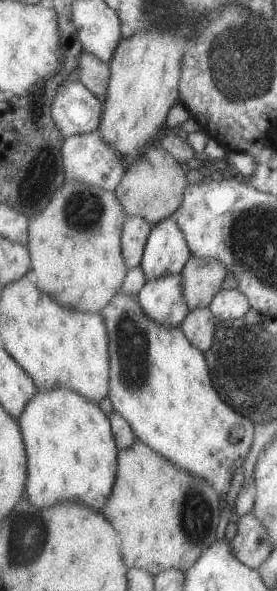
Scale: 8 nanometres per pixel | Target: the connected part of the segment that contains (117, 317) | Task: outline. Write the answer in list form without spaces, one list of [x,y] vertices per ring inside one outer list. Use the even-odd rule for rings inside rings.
[[[122,288],[111,298],[111,301],[104,306],[100,311],[102,318],[105,322],[105,327],[108,335],[108,354],[109,354],[109,393],[108,397],[113,404],[113,409],[130,425],[134,436],[142,441],[147,447],[150,447],[154,452],[157,452],[160,456],[163,456],[171,463],[175,463],[175,466],[189,472],[201,479],[204,479],[207,483],[210,483],[215,491],[224,498],[230,487],[231,481],[238,468],[244,465],[245,460],[250,452],[253,444],[255,424],[245,418],[243,414],[239,414],[235,408],[231,408],[227,402],[221,400],[221,396],[217,394],[217,390],[213,388],[212,377],[209,373],[207,360],[204,353],[198,350],[189,340],[185,337],[182,329],[179,327],[171,327],[161,325],[154,322],[151,318],[144,315],[143,310],[140,308],[138,299],[132,295],[127,295],[122,292]]]

